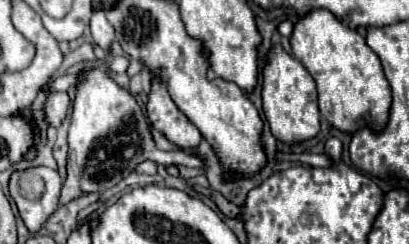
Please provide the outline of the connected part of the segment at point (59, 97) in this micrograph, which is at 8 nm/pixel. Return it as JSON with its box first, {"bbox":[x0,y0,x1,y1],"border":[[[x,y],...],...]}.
{"bbox":[42,93,70,127],"border":[[[50,93],[48,99],[44,101],[42,109],[44,109],[44,119],[50,127],[60,127],[66,113],[68,113],[68,103],[70,103],[70,97],[66,93]]]}

